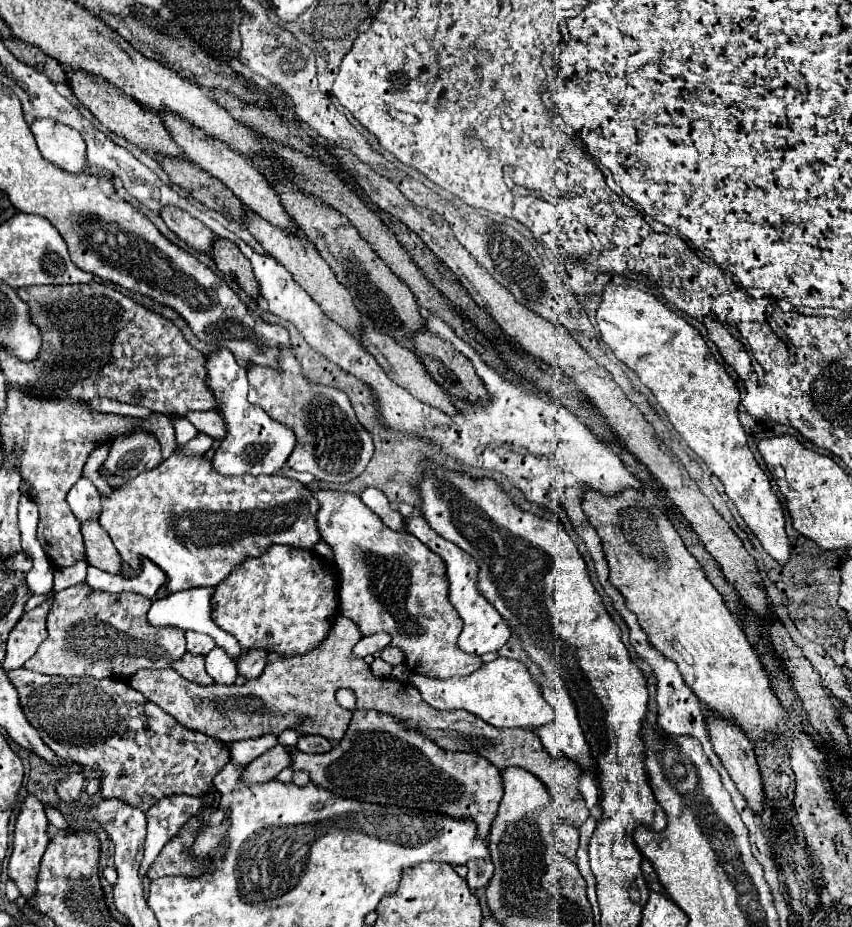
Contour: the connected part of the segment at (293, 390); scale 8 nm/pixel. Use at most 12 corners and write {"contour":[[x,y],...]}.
{"contour":[[291,346],[249,366],[247,400],[295,432],[287,466],[327,482],[373,454],[345,392]]}

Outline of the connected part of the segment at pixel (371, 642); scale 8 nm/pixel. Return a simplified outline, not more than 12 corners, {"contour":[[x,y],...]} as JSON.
{"contour":[[385,632],[361,638],[355,648],[355,658],[379,654],[391,642]]}

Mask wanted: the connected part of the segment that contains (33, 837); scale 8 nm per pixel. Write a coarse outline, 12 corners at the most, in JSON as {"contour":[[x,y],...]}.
{"contour":[[29,794],[7,876],[29,900],[49,844],[43,804]]}

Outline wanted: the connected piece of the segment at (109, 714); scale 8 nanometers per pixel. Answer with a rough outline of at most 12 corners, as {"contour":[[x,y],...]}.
{"contour":[[7,672],[101,798],[147,812],[229,762],[115,678]]}

